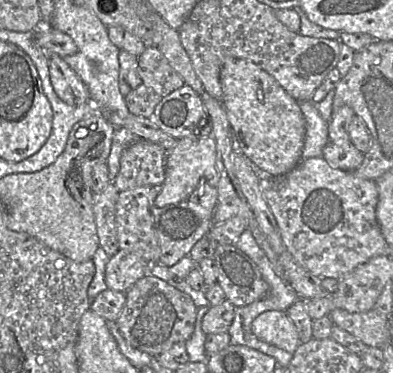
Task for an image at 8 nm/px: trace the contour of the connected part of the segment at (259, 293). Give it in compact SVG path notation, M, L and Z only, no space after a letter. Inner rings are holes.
M218 244L214 255L216 283L235 308L265 298L268 284L254 261L235 244Z

